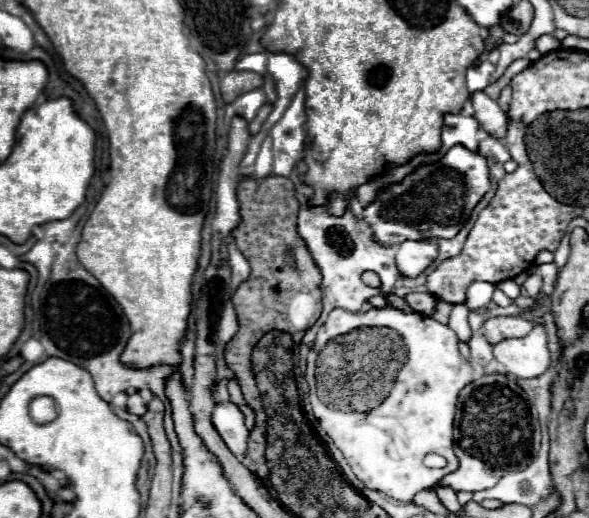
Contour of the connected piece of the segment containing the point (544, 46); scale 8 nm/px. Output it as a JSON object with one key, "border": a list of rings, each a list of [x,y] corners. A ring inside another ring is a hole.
{"border":[[[543,34],[535,40],[535,48],[541,52],[541,54],[549,54],[553,50],[557,50],[561,46],[561,42],[553,36],[553,34]]]}

